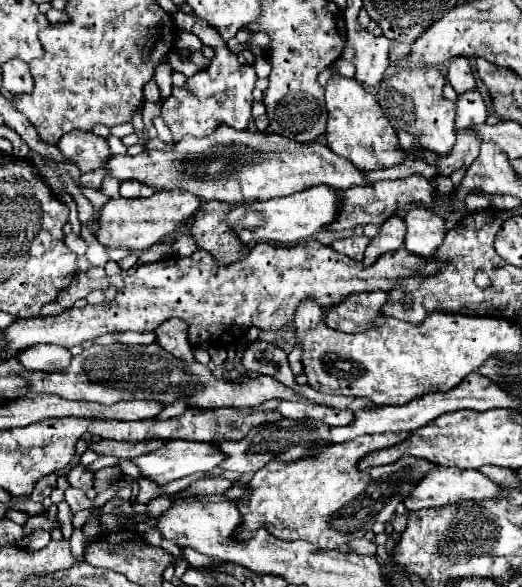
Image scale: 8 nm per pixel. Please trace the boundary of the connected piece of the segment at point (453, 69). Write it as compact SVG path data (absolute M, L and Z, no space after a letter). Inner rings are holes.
M465 57L451 59L449 67L447 67L447 81L453 85L457 95L475 89L475 75L469 65L469 59L465 59Z

